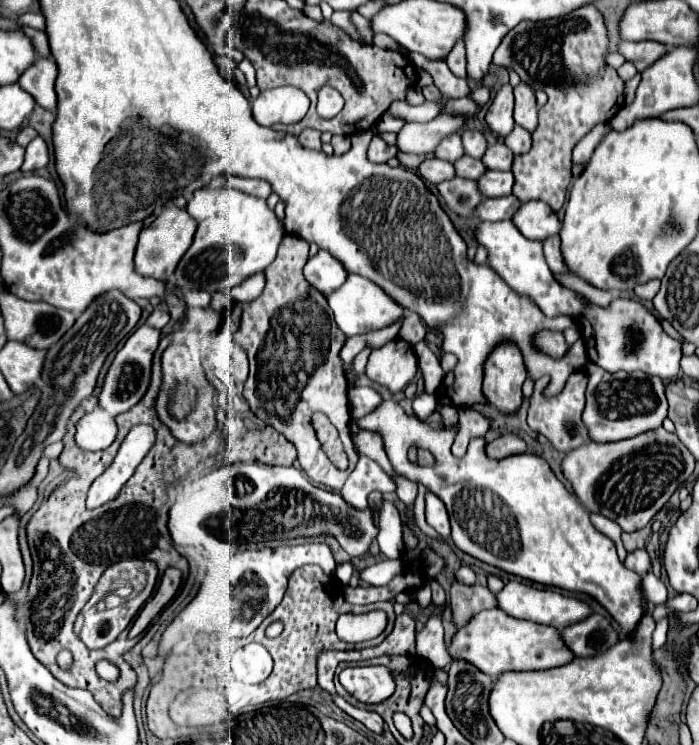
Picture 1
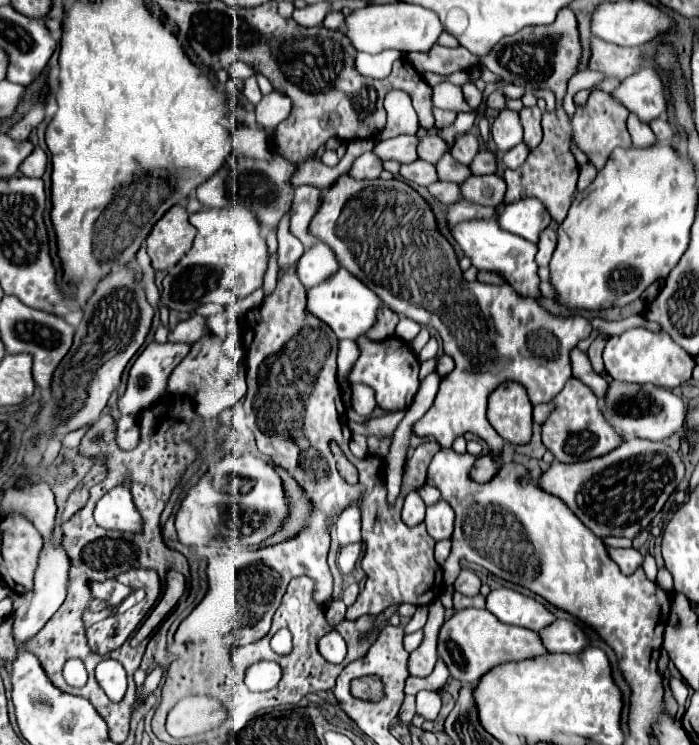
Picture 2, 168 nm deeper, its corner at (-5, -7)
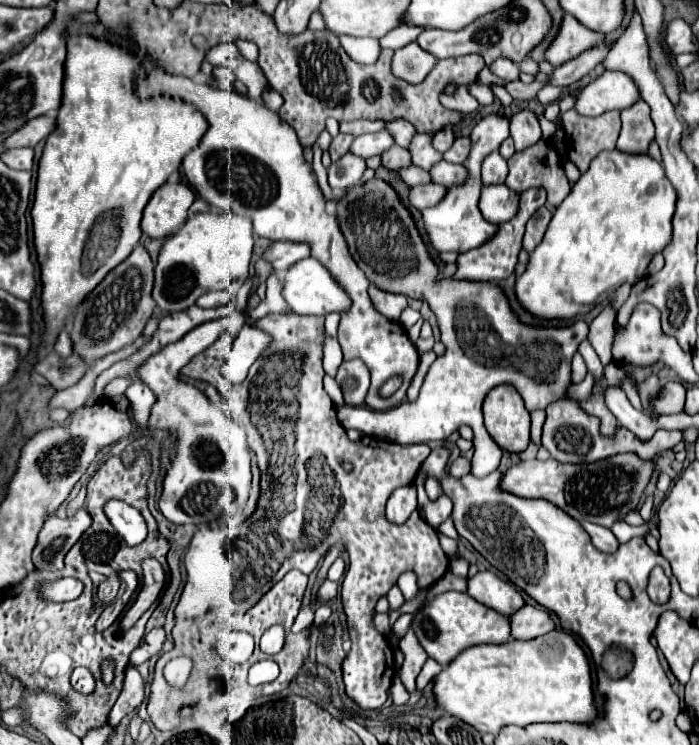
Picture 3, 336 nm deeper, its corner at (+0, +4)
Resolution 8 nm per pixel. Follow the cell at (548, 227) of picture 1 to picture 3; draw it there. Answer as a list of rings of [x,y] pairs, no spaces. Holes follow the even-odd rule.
[[[483,185],[479,209],[487,221],[501,225],[517,215],[517,201],[519,193],[505,185]]]

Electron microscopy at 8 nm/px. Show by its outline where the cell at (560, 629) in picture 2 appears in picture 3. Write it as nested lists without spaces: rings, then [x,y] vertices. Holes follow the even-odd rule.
[[[525,605],[517,613],[509,617],[513,639],[535,639],[555,629],[553,617],[549,611],[541,611],[543,607]]]

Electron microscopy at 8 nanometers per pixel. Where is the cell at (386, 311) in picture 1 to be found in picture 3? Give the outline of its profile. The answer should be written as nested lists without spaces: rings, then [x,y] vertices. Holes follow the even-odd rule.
[[[309,257],[303,259],[299,263],[295,263],[283,277],[283,297],[289,303],[289,307],[299,313],[299,315],[329,315],[329,313],[343,313],[345,309],[349,309],[349,303],[353,305],[353,301],[349,301],[349,293],[345,293],[345,289],[341,289],[341,285],[337,285],[337,281],[333,281],[329,269],[325,269],[325,265],[321,265],[321,261]]]

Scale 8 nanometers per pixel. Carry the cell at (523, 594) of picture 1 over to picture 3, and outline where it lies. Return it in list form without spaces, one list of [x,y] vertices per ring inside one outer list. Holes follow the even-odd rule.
[[[489,570],[481,571],[475,577],[469,577],[467,593],[479,603],[507,617],[511,617],[517,609],[521,609],[521,605],[525,605],[523,595],[517,591],[514,584],[504,581]]]

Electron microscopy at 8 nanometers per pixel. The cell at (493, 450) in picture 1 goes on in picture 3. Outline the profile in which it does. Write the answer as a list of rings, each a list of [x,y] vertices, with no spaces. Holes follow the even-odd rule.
[[[461,455],[459,459],[455,459],[455,461],[451,463],[449,473],[451,473],[453,477],[463,477],[463,475],[471,473],[471,461],[469,461],[465,455]]]

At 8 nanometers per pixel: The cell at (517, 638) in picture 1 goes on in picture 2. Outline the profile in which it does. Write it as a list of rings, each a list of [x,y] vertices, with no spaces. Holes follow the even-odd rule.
[[[476,608],[458,610],[448,620],[444,620],[438,632],[438,656],[448,666],[450,676],[460,680],[462,686],[478,682],[484,672],[502,662],[516,662],[544,652],[546,648],[542,648],[542,642],[538,640],[536,632],[518,626],[506,626],[488,610],[476,610]]]

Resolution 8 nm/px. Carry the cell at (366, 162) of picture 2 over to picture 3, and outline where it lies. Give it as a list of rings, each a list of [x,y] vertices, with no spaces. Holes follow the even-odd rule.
[[[353,153],[343,155],[337,163],[331,163],[329,167],[329,185],[335,191],[345,191],[351,185],[357,185],[365,173],[367,165],[363,157],[357,157]]]

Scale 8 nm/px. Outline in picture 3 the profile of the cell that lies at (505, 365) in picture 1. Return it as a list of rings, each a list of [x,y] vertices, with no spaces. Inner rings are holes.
[[[513,385],[493,387],[483,401],[485,427],[501,449],[521,453],[529,445],[529,411]]]

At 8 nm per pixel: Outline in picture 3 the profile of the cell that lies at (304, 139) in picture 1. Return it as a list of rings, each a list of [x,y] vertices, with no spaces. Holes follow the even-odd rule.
[[[340,133],[333,137],[328,149],[331,161],[334,163],[345,155],[349,151],[351,143],[353,143],[353,135]]]

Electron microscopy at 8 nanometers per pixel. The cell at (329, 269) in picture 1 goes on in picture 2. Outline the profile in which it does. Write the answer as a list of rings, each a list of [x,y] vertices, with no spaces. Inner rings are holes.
[[[320,242],[308,248],[302,258],[296,262],[296,274],[304,288],[312,288],[314,284],[320,284],[330,276],[330,272],[338,270],[336,254],[330,250],[328,244]]]

